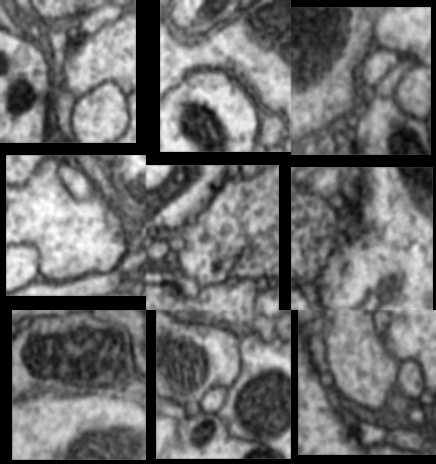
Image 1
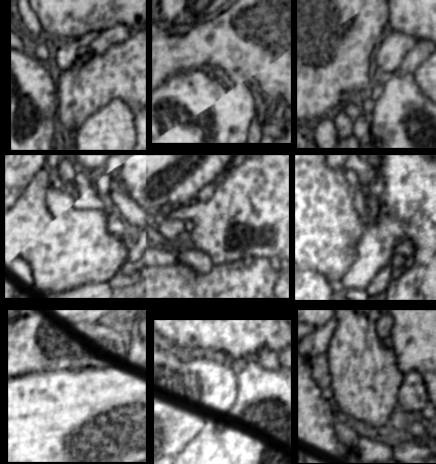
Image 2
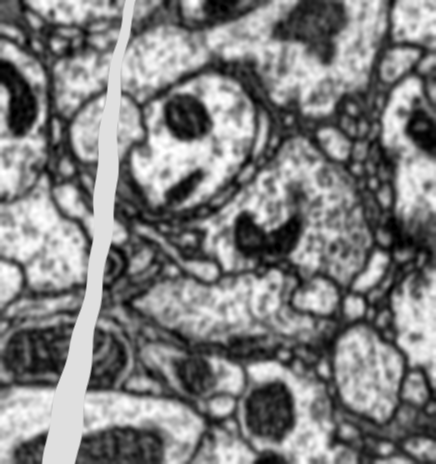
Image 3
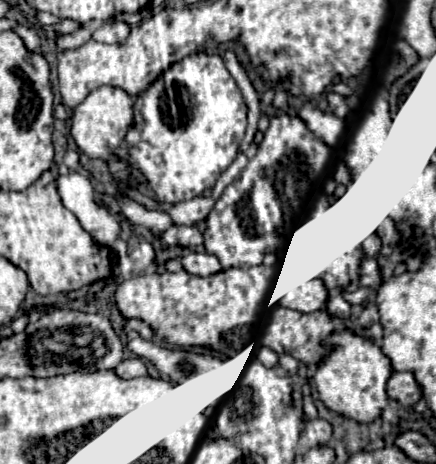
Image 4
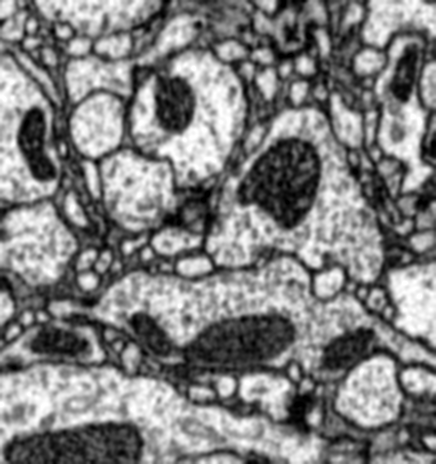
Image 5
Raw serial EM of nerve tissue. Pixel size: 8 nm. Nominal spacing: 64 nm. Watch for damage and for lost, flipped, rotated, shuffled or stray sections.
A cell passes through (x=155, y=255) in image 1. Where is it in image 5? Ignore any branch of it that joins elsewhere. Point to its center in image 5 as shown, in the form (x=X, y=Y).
(x=171, y=241)

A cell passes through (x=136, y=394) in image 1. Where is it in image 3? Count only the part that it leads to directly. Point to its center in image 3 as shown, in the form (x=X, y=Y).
(x=141, y=383)

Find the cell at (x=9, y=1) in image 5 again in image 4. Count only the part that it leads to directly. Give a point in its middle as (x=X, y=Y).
(x=1, y=8)

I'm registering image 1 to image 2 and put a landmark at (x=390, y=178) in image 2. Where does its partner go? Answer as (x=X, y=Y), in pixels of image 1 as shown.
(x=377, y=201)

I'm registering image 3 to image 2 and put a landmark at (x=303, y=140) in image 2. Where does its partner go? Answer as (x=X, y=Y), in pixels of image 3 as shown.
(x=309, y=150)

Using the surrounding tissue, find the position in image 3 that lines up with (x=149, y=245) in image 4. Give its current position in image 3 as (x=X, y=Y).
(x=152, y=249)

